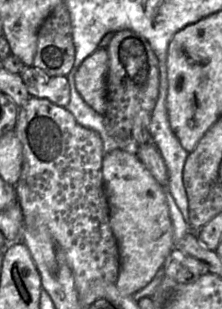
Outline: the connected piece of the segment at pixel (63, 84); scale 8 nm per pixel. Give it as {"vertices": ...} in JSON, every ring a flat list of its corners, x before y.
{"vertices":[[25,66,20,73,30,97,43,98,66,107,70,101,70,84,67,76,51,76,43,70]]}

